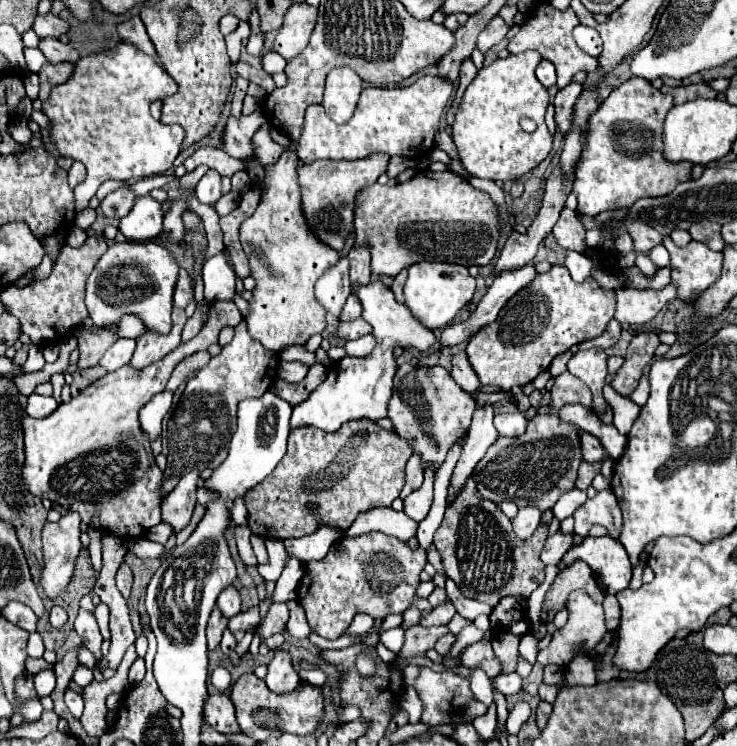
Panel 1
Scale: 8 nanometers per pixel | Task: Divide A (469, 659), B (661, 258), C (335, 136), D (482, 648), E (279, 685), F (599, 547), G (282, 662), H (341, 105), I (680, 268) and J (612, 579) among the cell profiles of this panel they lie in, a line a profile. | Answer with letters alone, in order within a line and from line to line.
A D
B
C
E G
F J
H
I

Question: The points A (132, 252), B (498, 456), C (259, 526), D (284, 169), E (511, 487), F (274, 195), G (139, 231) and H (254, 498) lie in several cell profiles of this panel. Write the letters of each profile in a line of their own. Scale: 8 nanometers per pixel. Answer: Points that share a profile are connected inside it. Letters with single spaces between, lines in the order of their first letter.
A
B E
C H
D F
G

